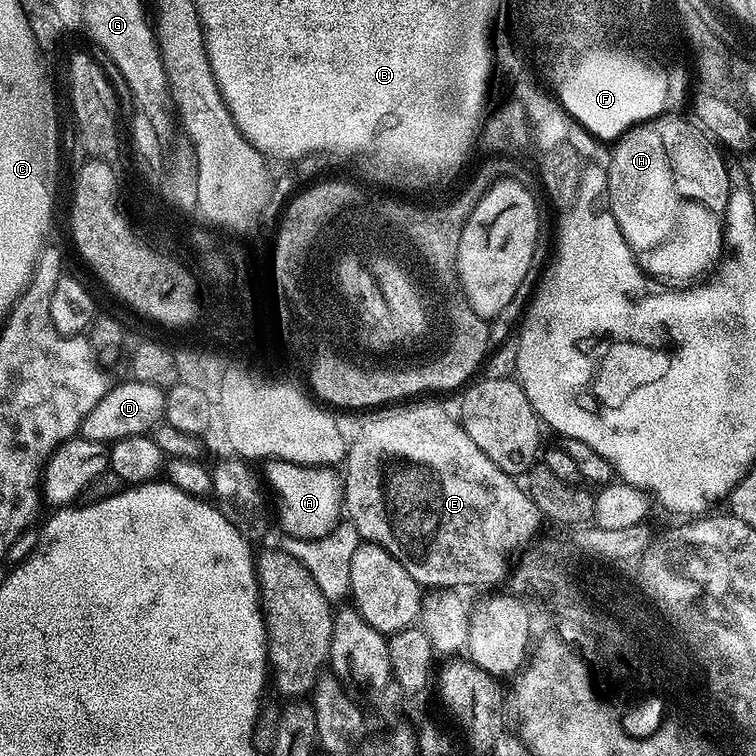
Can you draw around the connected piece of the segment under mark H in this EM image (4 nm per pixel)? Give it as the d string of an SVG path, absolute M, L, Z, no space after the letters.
M663 117L643 122L625 132L613 145L607 174L608 208L642 272L659 271L662 278L688 284L694 276L692 268L704 272L710 264L721 261L723 223L717 213L675 193L660 138L663 126Z

